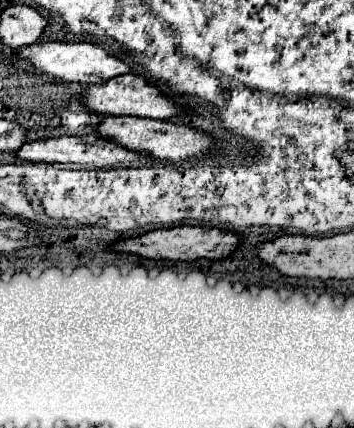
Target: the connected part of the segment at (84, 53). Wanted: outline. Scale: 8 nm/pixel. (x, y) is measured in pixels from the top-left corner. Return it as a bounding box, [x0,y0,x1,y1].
[19,41,131,85]

